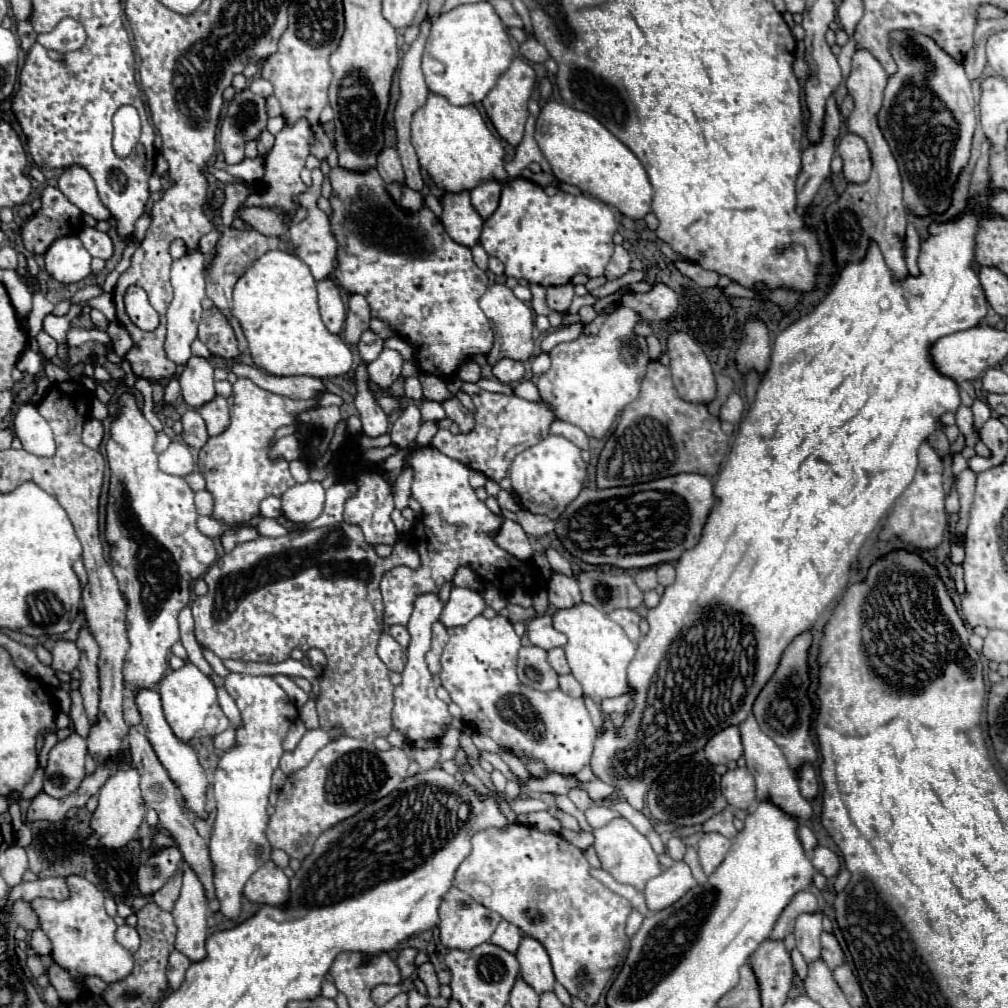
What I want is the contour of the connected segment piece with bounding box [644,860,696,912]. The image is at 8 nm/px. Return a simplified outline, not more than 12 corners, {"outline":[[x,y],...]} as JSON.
{"outline":[[682,860],[674,862],[644,890],[652,912],[680,900],[696,880]]}

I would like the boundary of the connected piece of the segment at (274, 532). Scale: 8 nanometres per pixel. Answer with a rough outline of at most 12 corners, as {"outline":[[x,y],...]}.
{"outline":[[262,518],[258,530],[262,536],[284,536],[288,528],[276,518]]}

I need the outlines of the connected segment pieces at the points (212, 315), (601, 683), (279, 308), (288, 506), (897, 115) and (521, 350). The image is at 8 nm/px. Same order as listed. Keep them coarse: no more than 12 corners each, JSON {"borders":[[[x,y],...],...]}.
{"borders":[[[215,307],[204,311],[197,338],[214,356],[236,358],[232,326]],[[590,604],[558,610],[554,628],[584,696],[632,694],[636,644]],[[262,254],[232,316],[272,376],[352,368],[294,254]],[[316,480],[294,484],[282,496],[284,516],[312,522],[324,508]],[[890,36],[878,124],[908,212],[944,214],[970,160],[974,92],[932,38]],[[506,284],[480,298],[494,344],[491,366],[528,360],[534,350],[534,312]]]}

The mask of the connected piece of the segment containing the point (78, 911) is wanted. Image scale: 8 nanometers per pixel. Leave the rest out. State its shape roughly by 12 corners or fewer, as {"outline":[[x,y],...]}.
{"outline":[[68,876],[70,898],[36,898],[52,958],[72,976],[118,982],[134,960],[104,894]]}

